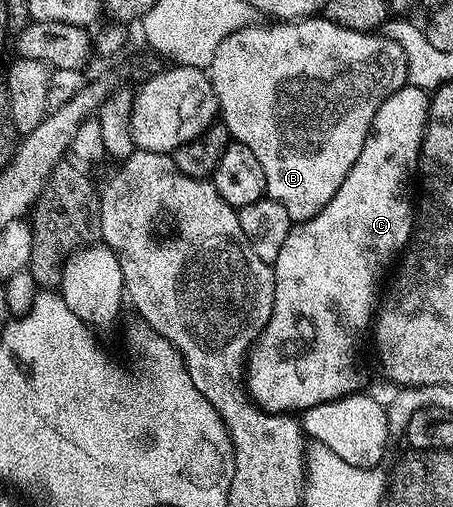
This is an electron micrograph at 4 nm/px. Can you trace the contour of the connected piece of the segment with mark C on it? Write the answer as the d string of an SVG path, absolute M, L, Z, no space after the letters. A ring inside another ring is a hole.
M406 84L394 95L378 107L378 115L374 115L374 123L370 123L370 131L366 135L366 143L362 143L362 155L354 159L354 167L350 167L350 175L342 179L342 187L334 191L334 199L318 211L310 219L293 224L290 235L286 235L286 243L282 243L282 251L278 251L278 259L272 270L274 279L274 311L266 323L264 332L256 340L246 358L246 388L248 396L268 412L287 413L291 411L303 411L314 407L316 404L322 404L324 401L338 400L349 393L357 392L360 385L360 369L356 366L356 345L366 341L366 334L374 321L374 314L378 308L378 294L380 289L380 276L384 273L384 268L388 265L388 257L395 258L407 246L412 238L414 228L414 174L417 172L420 164L420 144L424 138L424 124L428 122L428 103L430 97L427 92L413 85Z

